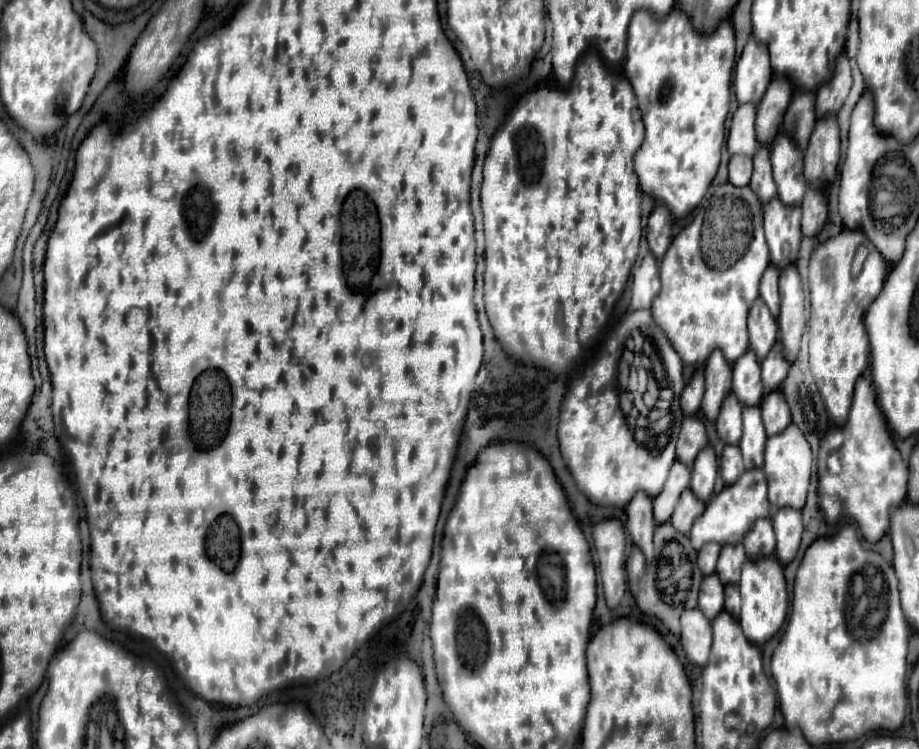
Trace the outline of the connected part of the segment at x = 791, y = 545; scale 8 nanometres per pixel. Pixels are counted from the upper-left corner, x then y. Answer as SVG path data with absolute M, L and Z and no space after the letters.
M780 508L772 518L772 526L776 532L776 558L780 558L786 566L796 558L800 548L802 512L794 508Z

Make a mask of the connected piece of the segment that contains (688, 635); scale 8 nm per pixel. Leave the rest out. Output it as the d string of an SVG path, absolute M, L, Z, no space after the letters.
M684 610L682 618L682 648L686 652L686 658L696 666L706 666L712 646L712 624L710 620L698 610Z

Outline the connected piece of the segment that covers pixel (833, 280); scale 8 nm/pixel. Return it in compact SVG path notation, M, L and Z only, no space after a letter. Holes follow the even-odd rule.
M842 230L836 238L820 244L810 258L810 370L834 426L846 424L854 384L868 368L870 346L862 320L872 300L880 294L886 274L888 264L862 230ZM860 244L868 248L868 258L860 276L850 278L850 264ZM824 270L830 270L828 278Z

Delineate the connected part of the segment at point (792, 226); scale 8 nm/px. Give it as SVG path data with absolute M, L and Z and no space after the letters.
M774 198L764 208L764 232L770 248L770 264L778 270L794 264L802 242L800 208L784 206L778 198Z

